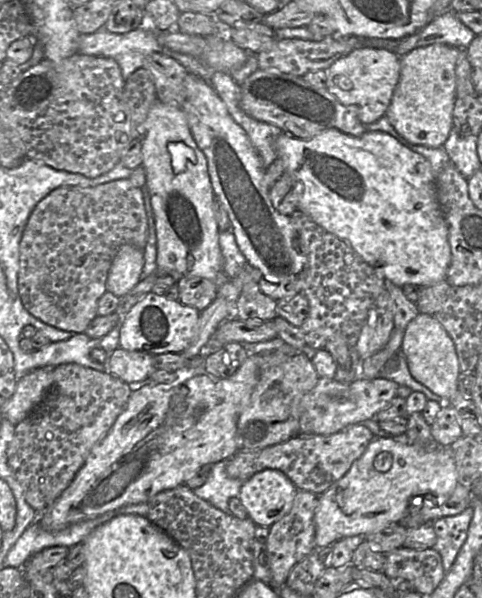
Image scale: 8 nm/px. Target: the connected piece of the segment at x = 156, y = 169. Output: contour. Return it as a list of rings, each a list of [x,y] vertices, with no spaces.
[[[156,101],[142,126],[142,166],[146,173],[146,186],[150,193],[157,237],[157,269],[154,274],[141,278],[138,284],[120,298],[116,313],[120,324],[129,310],[149,292],[159,277],[172,276],[176,281],[182,277],[201,277],[213,281],[218,287],[229,278],[223,270],[224,258],[219,245],[219,228],[215,215],[215,194],[208,172],[205,154],[197,146],[188,119],[182,107]]]

